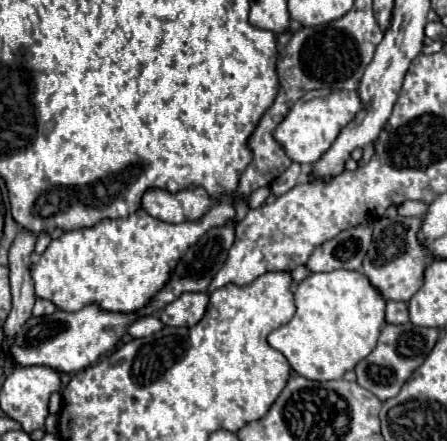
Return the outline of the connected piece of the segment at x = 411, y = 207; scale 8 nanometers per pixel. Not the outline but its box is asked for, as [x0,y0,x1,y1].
[399,200,427,216]

